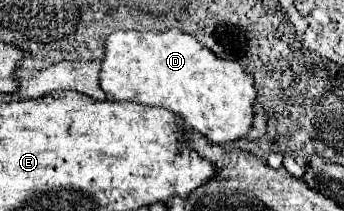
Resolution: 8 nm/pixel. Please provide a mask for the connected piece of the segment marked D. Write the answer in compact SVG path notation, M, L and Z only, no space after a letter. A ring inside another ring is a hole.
M169 29L163 33L153 31L113 31L105 41L105 59L101 61L99 85L107 97L115 101L135 101L143 105L163 107L179 115L187 127L205 135L211 143L225 145L239 137L249 135L255 87L253 77L241 71L235 61L223 61L215 57L207 47L203 47L195 37L181 33L179 29Z

